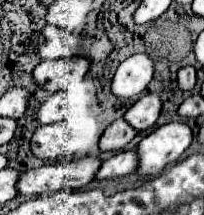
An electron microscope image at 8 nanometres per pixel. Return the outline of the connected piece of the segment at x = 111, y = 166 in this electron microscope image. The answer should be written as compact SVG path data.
M116 153L110 159L102 161L98 173L96 173L96 181L102 179L114 179L114 177L124 177L128 173L132 173L136 169L136 153Z

